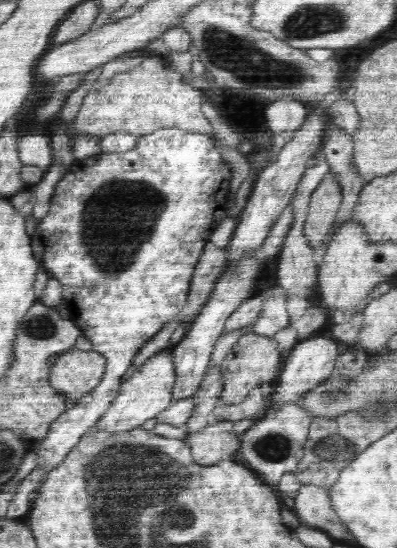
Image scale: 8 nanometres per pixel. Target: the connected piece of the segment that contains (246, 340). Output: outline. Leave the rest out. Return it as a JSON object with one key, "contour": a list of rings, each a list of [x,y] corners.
{"contour":[[[253,331],[239,339],[220,365],[223,380],[221,405],[241,403],[253,389],[260,387],[262,383],[271,383],[279,375],[285,355],[281,355],[277,347],[278,343],[274,338],[257,335]]]}

